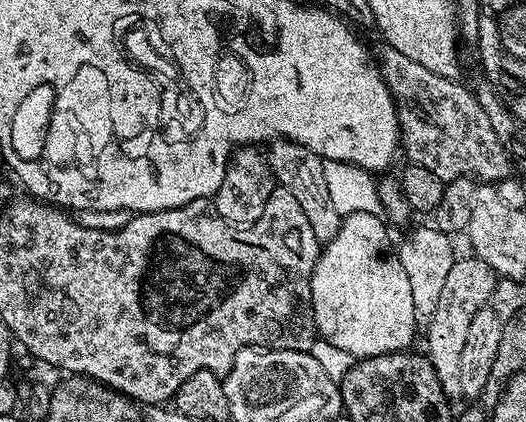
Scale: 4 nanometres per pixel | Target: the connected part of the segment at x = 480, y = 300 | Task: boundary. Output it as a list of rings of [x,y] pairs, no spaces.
[[[478,258],[471,260],[456,259],[453,270],[445,277],[445,287],[441,289],[441,298],[437,301],[437,310],[426,321],[427,324],[427,349],[425,355],[430,360],[433,370],[437,370],[437,378],[443,387],[443,393],[449,398],[463,396],[461,390],[461,346],[465,346],[465,338],[469,334],[469,322],[473,322],[473,314],[477,314],[479,308],[488,307],[491,295],[495,292],[497,277],[495,272],[487,263]]]

